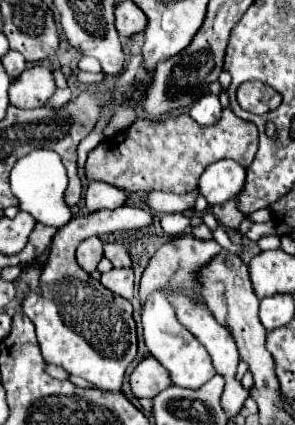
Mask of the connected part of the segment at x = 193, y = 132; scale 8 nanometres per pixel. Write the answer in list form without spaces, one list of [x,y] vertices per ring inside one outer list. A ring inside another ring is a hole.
[[[224,108],[222,118],[212,126],[200,126],[188,114],[168,116],[160,122],[136,120],[130,128],[112,138],[106,138],[88,154],[86,176],[90,180],[102,180],[126,192],[164,190],[174,194],[186,194],[198,188],[198,178],[208,164],[230,158],[248,168],[254,160],[256,150],[256,126],[240,120],[230,108]]]

